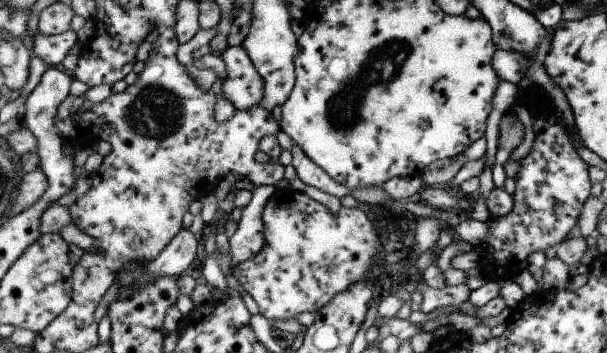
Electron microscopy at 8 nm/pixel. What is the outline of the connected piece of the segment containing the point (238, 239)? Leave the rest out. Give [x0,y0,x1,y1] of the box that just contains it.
[229,186,278,272]

